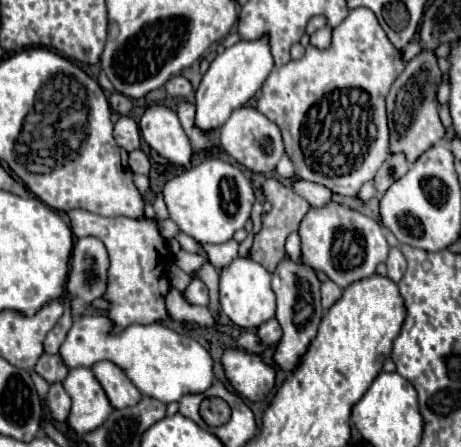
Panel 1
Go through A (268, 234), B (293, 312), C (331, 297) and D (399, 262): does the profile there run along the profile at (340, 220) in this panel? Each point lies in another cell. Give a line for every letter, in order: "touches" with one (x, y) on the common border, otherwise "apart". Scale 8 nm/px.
A: touches (302, 218)
B: touches (309, 266)
C: touches (336, 284)
D: touches (387, 253)

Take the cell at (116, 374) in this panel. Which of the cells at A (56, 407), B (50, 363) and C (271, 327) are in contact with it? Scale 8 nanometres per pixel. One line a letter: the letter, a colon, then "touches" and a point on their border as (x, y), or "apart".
A: apart
B: apart
C: apart

